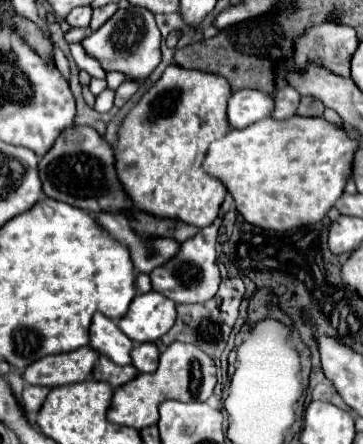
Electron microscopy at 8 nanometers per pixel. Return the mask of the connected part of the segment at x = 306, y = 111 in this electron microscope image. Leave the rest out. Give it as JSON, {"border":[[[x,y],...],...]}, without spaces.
{"border":[[[301,97],[301,105],[297,109],[297,115],[301,117],[323,117],[323,103],[315,97]]]}

